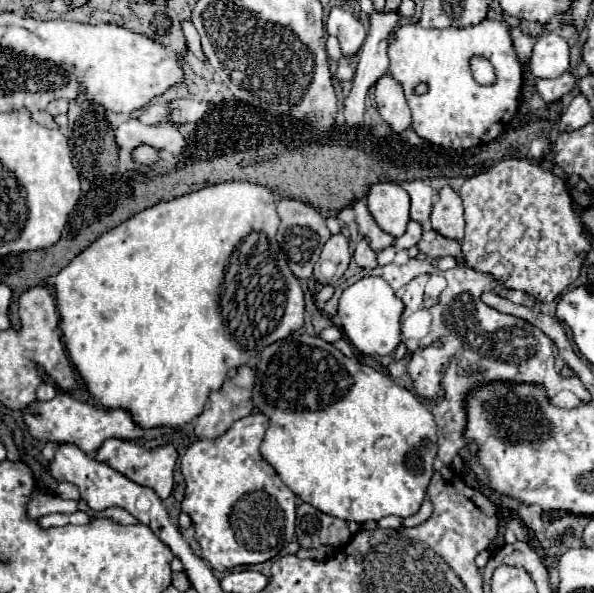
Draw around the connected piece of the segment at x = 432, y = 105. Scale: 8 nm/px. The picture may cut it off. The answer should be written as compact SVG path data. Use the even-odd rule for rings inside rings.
M484 19L482 23L466 29L424 29L420 23L408 23L396 29L394 39L390 41L390 73L404 87L406 101L412 111L412 129L426 141L440 145L444 149L464 151L482 143L494 141L500 133L504 133L518 109L520 103L520 87L522 87L522 67L516 59L516 51L512 47L508 23L500 23L494 19ZM484 55L496 73L496 81L492 85L480 85L472 79L470 73L470 57ZM418 83L428 83L428 93L416 95L414 87Z

